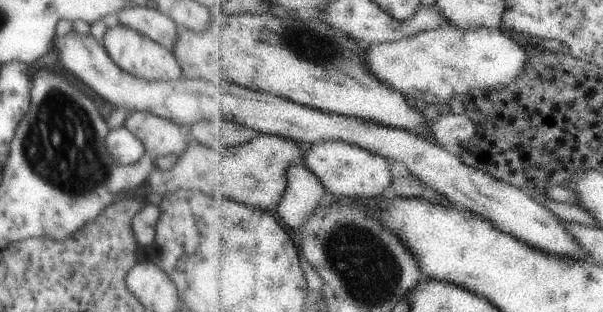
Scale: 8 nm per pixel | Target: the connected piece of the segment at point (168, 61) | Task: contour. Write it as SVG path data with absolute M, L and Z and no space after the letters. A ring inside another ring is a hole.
M108 20L108 29L104 35L103 45L109 58L131 76L143 78L143 80L177 80L181 76L181 68L168 48L159 46L151 38L139 34L137 30L131 30L127 26L121 26L116 20Z

